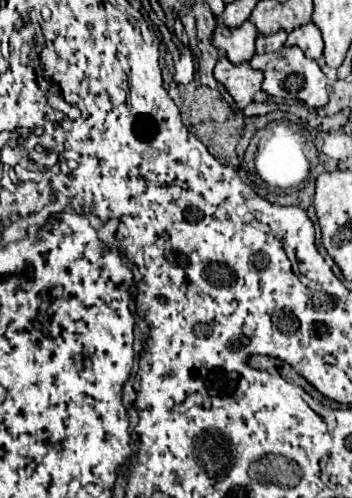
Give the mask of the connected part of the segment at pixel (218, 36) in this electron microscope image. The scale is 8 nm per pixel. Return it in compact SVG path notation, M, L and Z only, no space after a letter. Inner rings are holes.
M249 21L235 29L229 29L219 23L213 31L213 45L219 51L225 51L225 57L233 65L241 65L243 61L249 61L255 55L255 37L257 29Z

